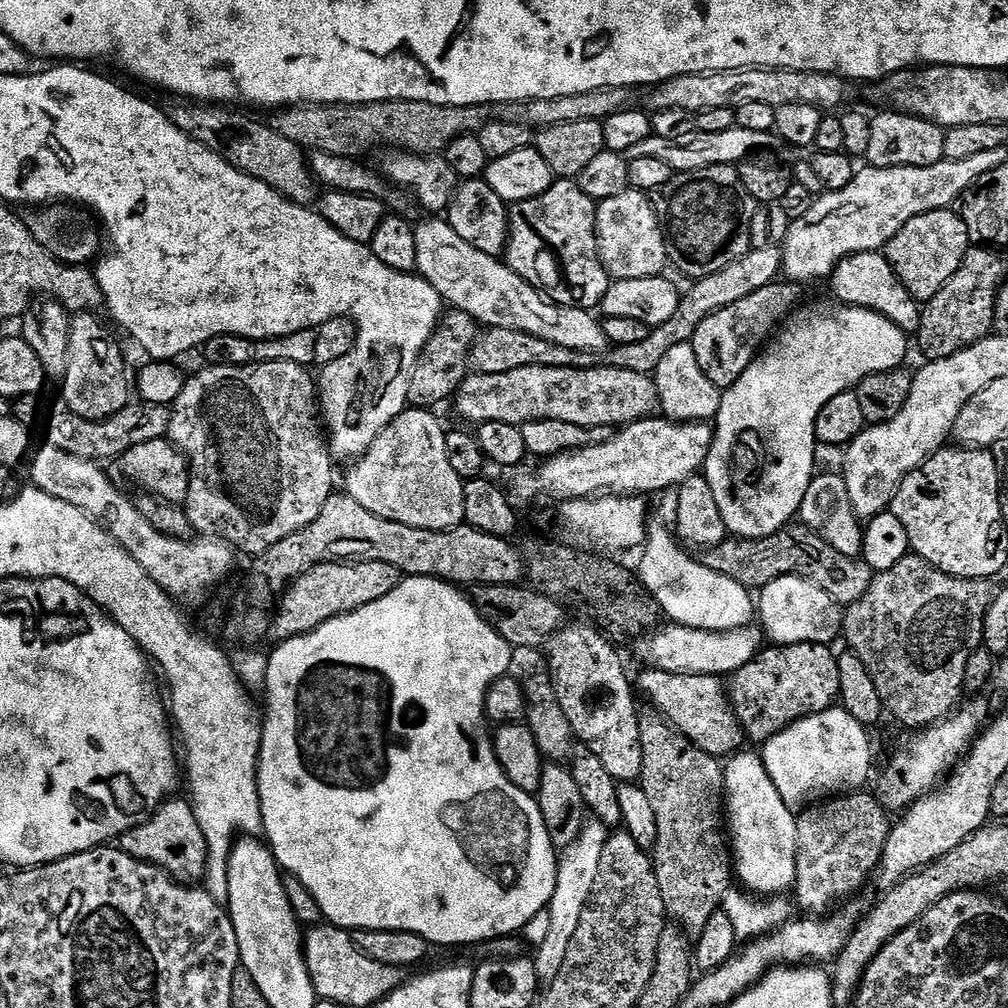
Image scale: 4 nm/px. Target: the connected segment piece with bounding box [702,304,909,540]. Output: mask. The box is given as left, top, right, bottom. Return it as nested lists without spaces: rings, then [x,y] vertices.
[[[816,304],[813,308],[797,308],[771,337],[762,354],[744,371],[742,378],[738,378],[732,388],[723,389],[720,409],[714,421],[710,454],[702,475],[710,482],[722,522],[726,522],[733,537],[741,540],[766,538],[793,523],[817,471],[816,419],[822,406],[826,406],[834,394],[855,389],[867,376],[894,370],[905,363],[909,337],[901,328],[894,326],[894,322],[882,314],[871,312],[869,308],[835,307]]]

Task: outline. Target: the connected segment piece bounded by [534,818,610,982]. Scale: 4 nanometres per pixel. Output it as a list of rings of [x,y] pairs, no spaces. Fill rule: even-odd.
[[[595,818],[589,819],[577,834],[575,842],[559,853],[556,889],[546,909],[550,914],[550,931],[546,934],[546,942],[539,944],[534,953],[536,973],[541,982],[552,980],[562,968],[570,938],[574,938],[574,930],[578,930],[578,918],[582,918],[582,910],[586,910],[590,890],[594,890],[594,878],[598,878],[598,862],[602,858],[602,850],[609,835],[610,829],[603,822]]]

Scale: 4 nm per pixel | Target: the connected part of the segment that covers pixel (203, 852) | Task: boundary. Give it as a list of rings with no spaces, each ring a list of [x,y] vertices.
[[[165,799],[144,824],[130,829],[119,837],[118,847],[143,864],[158,866],[163,872],[174,877],[178,884],[196,886],[203,881],[206,874],[208,861],[206,838],[202,834],[202,826],[198,826],[191,803],[187,799],[172,799]]]

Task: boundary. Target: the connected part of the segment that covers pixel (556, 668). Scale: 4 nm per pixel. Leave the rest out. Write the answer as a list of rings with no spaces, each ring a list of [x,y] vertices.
[[[591,623],[571,624],[552,635],[546,653],[547,671],[572,727],[573,737],[598,756],[615,781],[639,781],[642,774],[640,712],[636,708],[638,696],[633,681],[632,684],[628,681],[624,660],[616,653],[613,641],[599,627]]]

